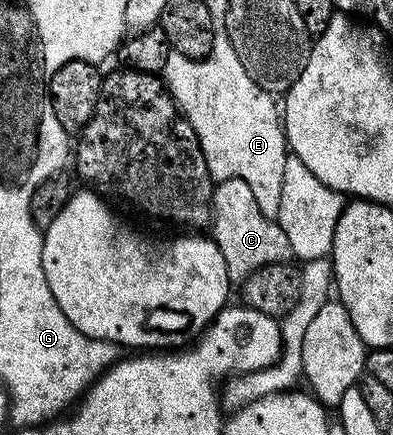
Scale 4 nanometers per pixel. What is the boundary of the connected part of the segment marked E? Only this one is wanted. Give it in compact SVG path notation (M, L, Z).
M220 42L220 46L218 43L213 50L215 63L198 58L188 58L183 62L185 56L172 52L161 74L183 117L189 120L193 132L197 132L212 179L216 183L230 178L245 180L245 184L253 188L261 212L276 219L289 155L281 110L276 99L249 76L230 42Z

